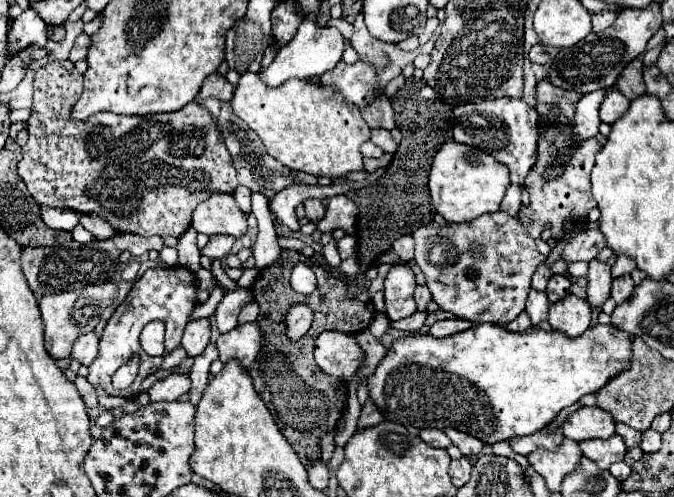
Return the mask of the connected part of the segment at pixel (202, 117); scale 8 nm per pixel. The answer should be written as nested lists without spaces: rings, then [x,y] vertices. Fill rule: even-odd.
[[[53,60],[49,64],[45,64],[43,68],[39,68],[35,72],[35,96],[33,96],[33,108],[31,108],[31,116],[29,116],[29,140],[23,146],[23,158],[17,166],[17,172],[21,176],[21,180],[25,182],[29,194],[33,196],[33,200],[39,206],[49,206],[49,208],[71,208],[75,212],[81,214],[97,214],[101,218],[105,218],[115,230],[121,232],[133,232],[139,236],[161,236],[161,238],[169,238],[175,236],[179,238],[189,226],[191,226],[191,214],[195,210],[195,206],[203,200],[207,200],[207,196],[215,194],[215,192],[227,192],[231,194],[239,185],[237,176],[235,176],[235,168],[231,162],[231,154],[227,152],[225,144],[223,144],[223,136],[219,132],[219,128],[215,126],[213,118],[207,114],[207,110],[195,102],[189,102],[185,108],[177,110],[177,112],[169,112],[169,114],[151,114],[151,116],[123,116],[123,114],[113,114],[113,112],[99,112],[91,118],[87,118],[85,122],[79,122],[71,116],[71,108],[73,108],[73,96],[79,96],[83,88],[83,74],[77,72],[75,64],[71,60]]]

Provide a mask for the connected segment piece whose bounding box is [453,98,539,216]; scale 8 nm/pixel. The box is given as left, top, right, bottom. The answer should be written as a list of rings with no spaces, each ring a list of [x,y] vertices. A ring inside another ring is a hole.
[[[497,98],[491,102],[475,102],[453,108],[453,138],[461,144],[469,144],[489,152],[495,160],[505,164],[511,172],[511,186],[501,202],[501,210],[509,216],[517,216],[521,206],[521,184],[523,184],[523,166],[533,166],[537,160],[537,112],[533,106],[527,106],[523,100],[515,98]]]

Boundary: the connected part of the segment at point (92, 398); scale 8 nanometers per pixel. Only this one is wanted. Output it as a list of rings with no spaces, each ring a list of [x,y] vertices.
[[[77,376],[75,386],[77,386],[77,390],[79,390],[79,394],[81,394],[83,402],[87,404],[87,408],[95,408],[95,406],[99,404],[99,402],[97,402],[97,392],[95,392],[95,388],[93,388],[85,378]]]

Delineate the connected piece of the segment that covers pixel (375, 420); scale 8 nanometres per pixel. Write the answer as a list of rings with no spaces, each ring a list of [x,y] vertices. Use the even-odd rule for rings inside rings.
[[[367,402],[361,410],[361,416],[359,416],[359,422],[357,422],[357,430],[365,430],[369,426],[375,426],[383,420],[383,416],[379,414],[379,410],[375,408],[373,402]]]

